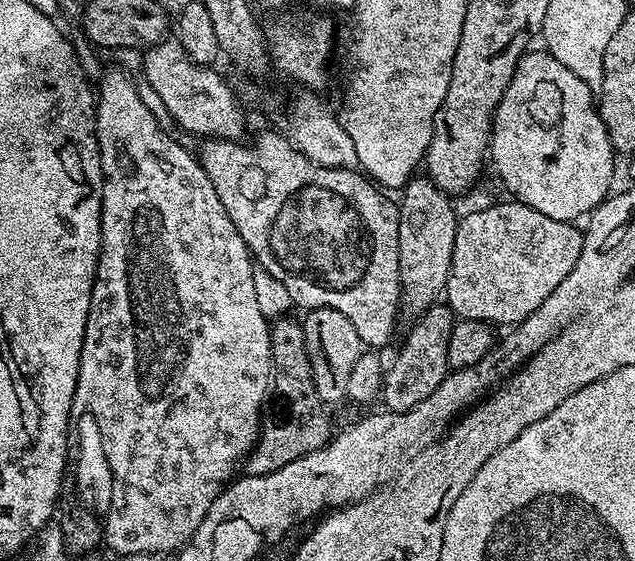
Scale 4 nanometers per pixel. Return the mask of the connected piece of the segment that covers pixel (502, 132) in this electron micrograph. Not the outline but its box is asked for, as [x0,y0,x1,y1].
[488,49,615,223]

